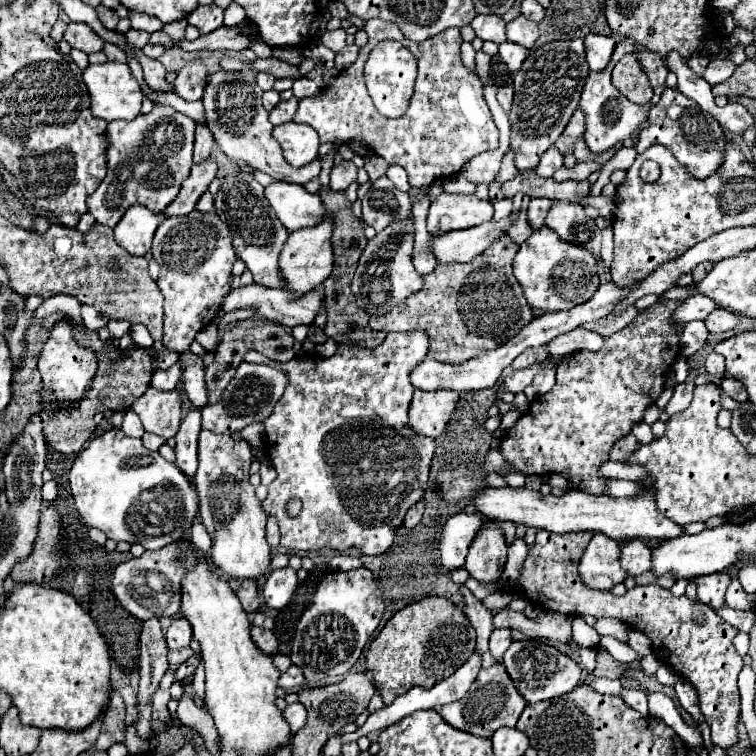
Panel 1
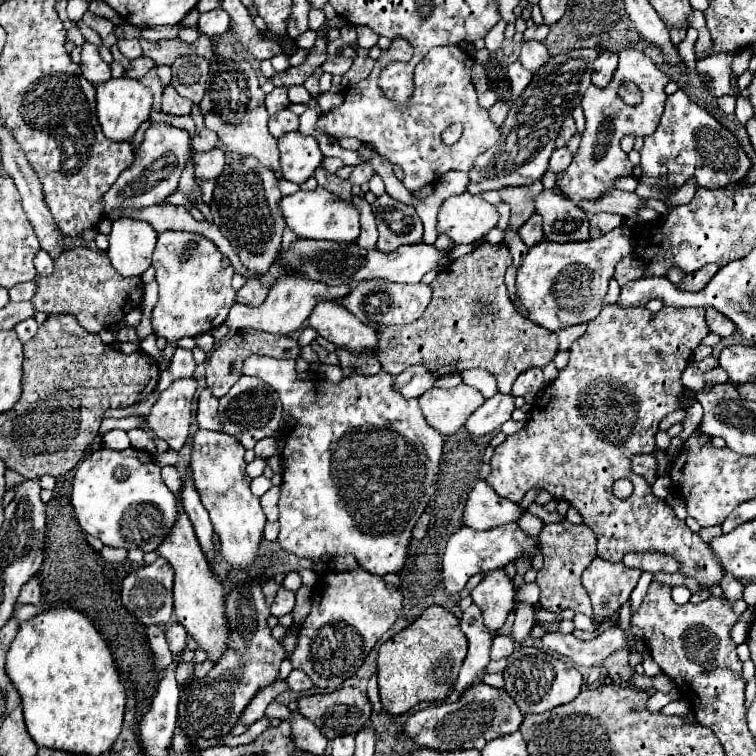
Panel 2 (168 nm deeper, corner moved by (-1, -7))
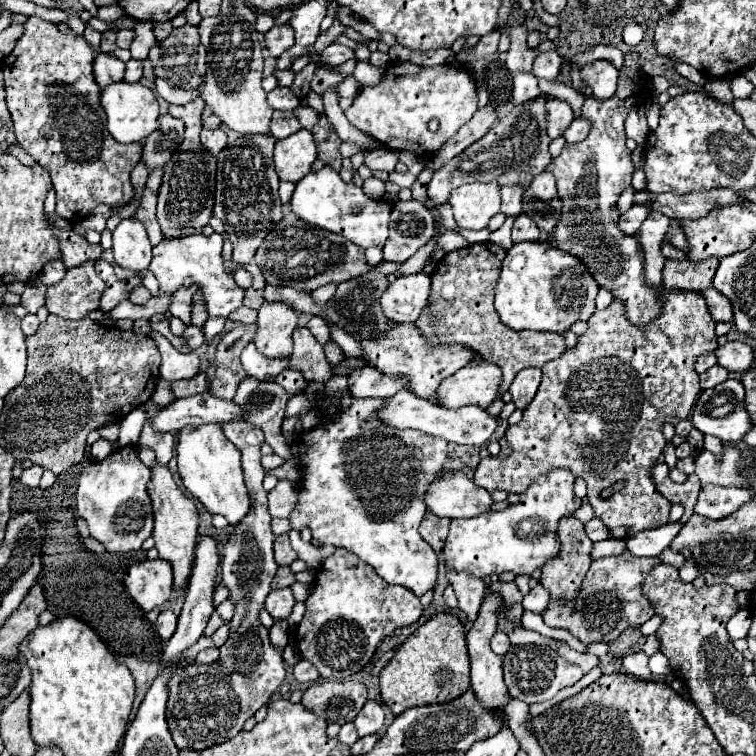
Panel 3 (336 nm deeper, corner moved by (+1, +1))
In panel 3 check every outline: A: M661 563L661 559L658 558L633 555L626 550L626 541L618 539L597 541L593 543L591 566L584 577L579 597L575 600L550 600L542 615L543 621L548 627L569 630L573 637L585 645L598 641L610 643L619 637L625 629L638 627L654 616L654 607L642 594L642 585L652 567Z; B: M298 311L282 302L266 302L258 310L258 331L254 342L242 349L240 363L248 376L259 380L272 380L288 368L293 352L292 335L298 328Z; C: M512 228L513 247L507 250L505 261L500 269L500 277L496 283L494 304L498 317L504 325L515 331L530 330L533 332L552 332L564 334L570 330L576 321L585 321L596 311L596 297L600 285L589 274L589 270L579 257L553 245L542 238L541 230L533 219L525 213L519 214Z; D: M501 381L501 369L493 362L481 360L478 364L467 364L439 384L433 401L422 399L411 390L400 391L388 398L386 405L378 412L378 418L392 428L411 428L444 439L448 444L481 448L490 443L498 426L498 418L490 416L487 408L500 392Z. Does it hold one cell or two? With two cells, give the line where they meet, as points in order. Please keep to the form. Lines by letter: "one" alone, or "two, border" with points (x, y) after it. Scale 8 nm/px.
A: two, border (626, 552), (600, 556), (592, 560)
B: two, border (254, 342), (256, 348), (263, 355), (289, 356)
C: two, border (542, 239), (525, 240), (514, 244)
D: two, border (433, 401), (445, 408), (452, 409), (470, 403), (486, 408)

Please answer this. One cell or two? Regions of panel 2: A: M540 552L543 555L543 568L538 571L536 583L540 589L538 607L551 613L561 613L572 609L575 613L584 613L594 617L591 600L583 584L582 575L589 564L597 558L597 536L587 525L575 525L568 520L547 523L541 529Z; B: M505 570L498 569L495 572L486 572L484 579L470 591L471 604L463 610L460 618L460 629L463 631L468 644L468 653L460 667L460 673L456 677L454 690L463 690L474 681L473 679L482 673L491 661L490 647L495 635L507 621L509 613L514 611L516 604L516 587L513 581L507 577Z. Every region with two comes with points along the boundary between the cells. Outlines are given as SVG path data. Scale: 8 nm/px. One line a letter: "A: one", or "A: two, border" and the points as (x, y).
A: one
B: two, border (471, 603), (479, 609), (485, 628), (492, 638)

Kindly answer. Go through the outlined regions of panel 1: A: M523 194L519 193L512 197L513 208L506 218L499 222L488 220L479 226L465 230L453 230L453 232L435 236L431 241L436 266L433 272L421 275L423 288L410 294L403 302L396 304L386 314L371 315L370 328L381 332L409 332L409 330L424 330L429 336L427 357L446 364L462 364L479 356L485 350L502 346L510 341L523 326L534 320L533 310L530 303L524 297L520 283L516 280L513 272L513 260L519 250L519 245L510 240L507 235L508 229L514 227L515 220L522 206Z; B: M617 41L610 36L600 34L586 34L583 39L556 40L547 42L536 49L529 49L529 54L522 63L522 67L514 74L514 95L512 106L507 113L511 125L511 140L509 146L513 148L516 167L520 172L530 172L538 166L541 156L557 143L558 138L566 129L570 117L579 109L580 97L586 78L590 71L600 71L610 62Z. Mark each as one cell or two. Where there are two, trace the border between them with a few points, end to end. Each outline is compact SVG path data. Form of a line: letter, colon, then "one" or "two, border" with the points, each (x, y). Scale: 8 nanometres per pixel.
A: two, border (506, 234), (504, 233), (469, 261), (437, 261)
B: two, border (583, 39), (585, 62), (590, 70)

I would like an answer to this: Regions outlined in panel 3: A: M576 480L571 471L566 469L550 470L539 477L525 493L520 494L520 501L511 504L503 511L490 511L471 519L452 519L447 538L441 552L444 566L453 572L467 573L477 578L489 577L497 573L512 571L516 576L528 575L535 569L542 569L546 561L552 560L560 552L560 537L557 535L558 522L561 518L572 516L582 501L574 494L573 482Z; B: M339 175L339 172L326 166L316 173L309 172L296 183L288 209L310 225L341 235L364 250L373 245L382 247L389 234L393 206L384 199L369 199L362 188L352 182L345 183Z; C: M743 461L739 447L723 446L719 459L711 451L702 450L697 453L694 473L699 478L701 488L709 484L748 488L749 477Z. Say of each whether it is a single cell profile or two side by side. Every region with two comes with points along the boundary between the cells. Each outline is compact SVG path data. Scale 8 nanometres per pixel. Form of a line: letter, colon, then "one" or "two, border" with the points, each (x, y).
A: one
B: one
C: one

